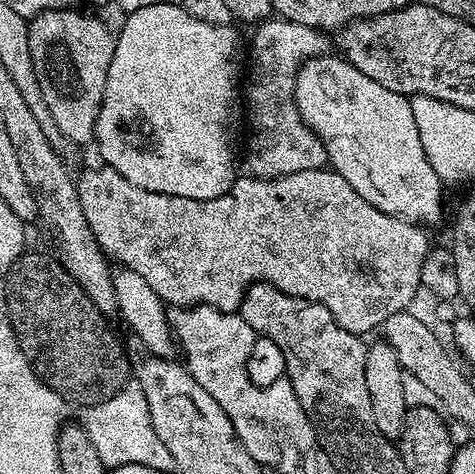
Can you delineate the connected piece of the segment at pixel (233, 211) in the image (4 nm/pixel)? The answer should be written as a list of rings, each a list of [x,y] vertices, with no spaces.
[[[98,164],[95,170],[86,170],[82,175],[77,175],[76,185],[78,188],[78,195],[80,196],[80,208],[84,208],[84,216],[88,220],[88,224],[92,228],[92,232],[96,236],[96,240],[100,244],[102,253],[107,259],[118,261],[119,267],[131,270],[132,272],[140,272],[140,276],[144,276],[144,284],[148,284],[148,288],[152,288],[152,292],[156,292],[162,297],[163,303],[169,304],[174,308],[185,308],[187,306],[211,306],[220,312],[228,312],[229,314],[235,313],[241,307],[242,298],[246,295],[246,290],[254,282],[270,282],[280,292],[284,292],[288,296],[296,296],[297,298],[306,298],[310,302],[320,304],[324,308],[328,308],[328,312],[332,312],[332,316],[336,321],[341,324],[348,332],[359,336],[366,336],[369,330],[377,331],[381,326],[386,323],[388,316],[396,316],[396,312],[407,309],[411,304],[410,301],[414,298],[414,293],[419,293],[422,277],[420,276],[420,268],[424,268],[424,256],[428,256],[428,252],[432,249],[432,242],[426,239],[426,234],[421,225],[405,222],[402,218],[394,218],[390,214],[380,212],[380,208],[376,208],[372,204],[368,204],[368,200],[364,200],[364,196],[360,196],[356,192],[356,188],[352,188],[352,184],[348,184],[348,180],[344,180],[344,176],[334,173],[333,169],[323,168],[320,170],[305,170],[304,172],[292,172],[288,176],[280,176],[279,178],[255,178],[253,176],[239,176],[234,180],[234,188],[231,193],[224,196],[216,196],[212,200],[192,200],[188,196],[168,196],[160,192],[148,192],[144,188],[140,188],[136,184],[128,184],[128,180],[124,180],[124,176],[120,176],[120,172],[116,172],[111,166],[105,164]]]

